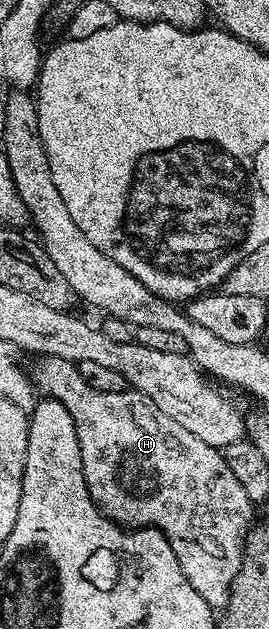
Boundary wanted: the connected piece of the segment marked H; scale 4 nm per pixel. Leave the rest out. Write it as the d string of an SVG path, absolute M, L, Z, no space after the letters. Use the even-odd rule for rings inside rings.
M44 355L36 358L31 381L40 396L61 401L75 422L77 445L81 445L81 465L93 501L107 518L128 529L156 527L173 545L181 573L205 597L213 609L227 605L233 581L243 564L243 544L253 526L253 504L241 489L241 481L233 477L227 456L220 448L205 445L194 433L189 433L177 421L165 417L149 397L130 389L121 393L101 393L81 377L79 364L61 357Z

